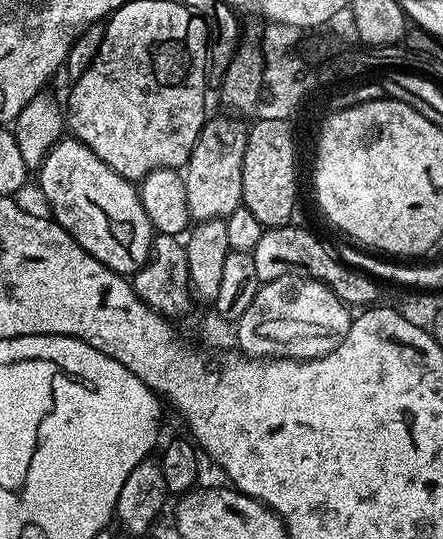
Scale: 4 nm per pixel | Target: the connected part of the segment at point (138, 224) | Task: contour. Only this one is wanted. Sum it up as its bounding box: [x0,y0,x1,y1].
[36,138,156,278]

